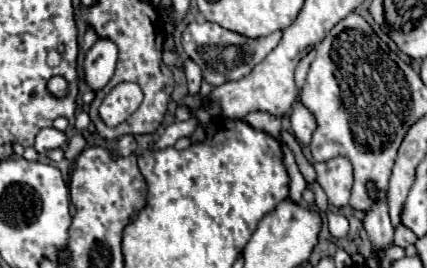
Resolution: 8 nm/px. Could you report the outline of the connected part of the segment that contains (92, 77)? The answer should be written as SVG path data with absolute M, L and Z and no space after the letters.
M98 39L96 45L86 53L84 73L90 89L98 91L110 81L110 77L114 75L116 57L118 49L114 47L114 43L110 43L110 39Z

